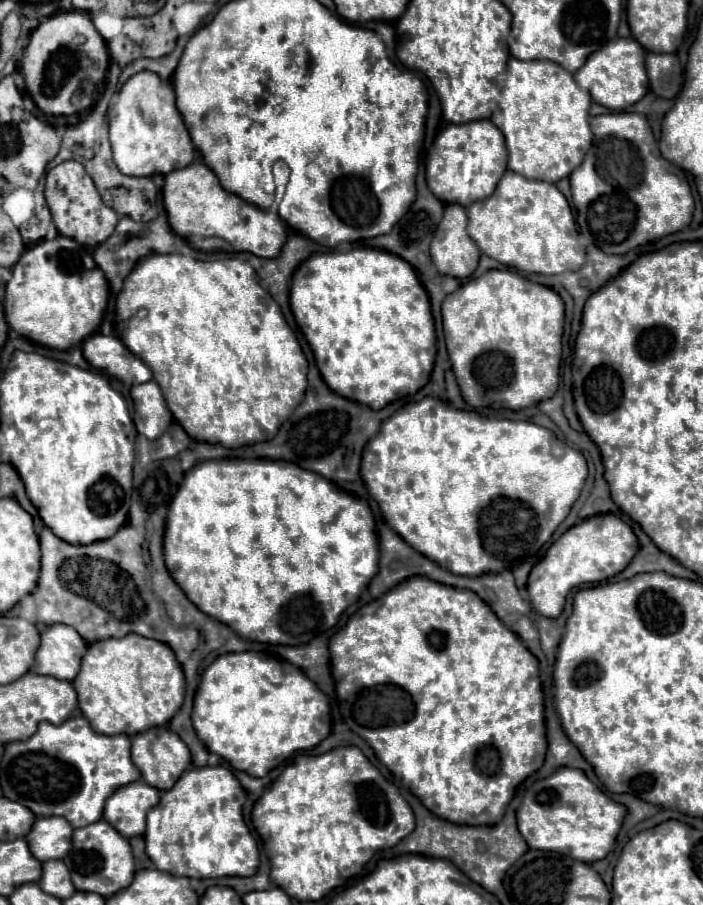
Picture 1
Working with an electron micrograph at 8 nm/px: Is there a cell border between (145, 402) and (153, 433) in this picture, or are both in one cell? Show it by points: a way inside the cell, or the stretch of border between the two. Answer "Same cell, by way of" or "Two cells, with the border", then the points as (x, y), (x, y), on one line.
Same cell, by way of (154, 417)

